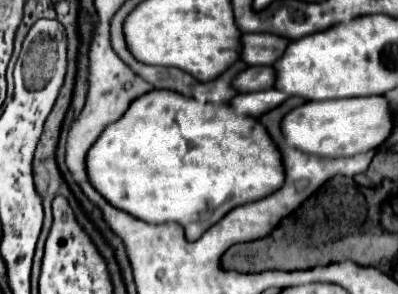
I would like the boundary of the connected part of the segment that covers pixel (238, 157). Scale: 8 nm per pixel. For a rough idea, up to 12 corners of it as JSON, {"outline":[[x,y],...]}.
{"outline":[[172,90],[86,154],[92,186],[196,242],[284,182],[256,118]]}

